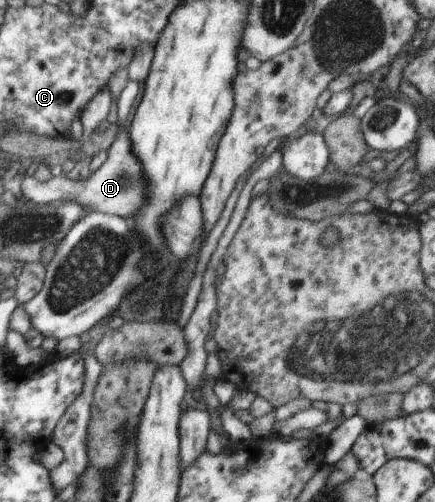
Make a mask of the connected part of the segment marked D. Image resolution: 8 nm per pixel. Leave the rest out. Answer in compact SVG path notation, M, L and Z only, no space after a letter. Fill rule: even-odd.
M123 131L119 139L116 137L108 155L103 165L85 180L76 179L73 174L70 174L55 176L49 183L41 183L35 176L26 174L21 184L22 194L29 199L31 206L67 199L67 201L75 201L75 204L80 206L88 207L91 212L133 217L133 213L137 213L139 207L143 207L145 203L147 181L145 181L143 165L133 153L133 143L127 131Z

